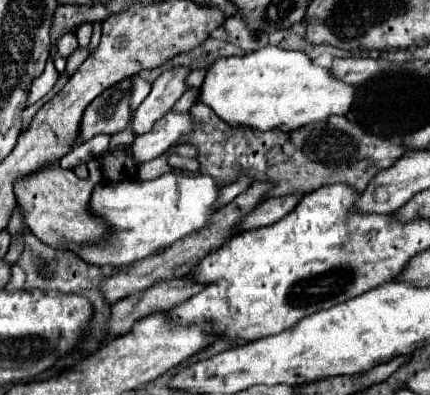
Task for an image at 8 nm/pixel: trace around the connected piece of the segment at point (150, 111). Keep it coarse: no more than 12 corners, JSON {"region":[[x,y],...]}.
{"region":[[187,68],[155,80],[135,112],[133,130],[147,134],[187,90]]}

